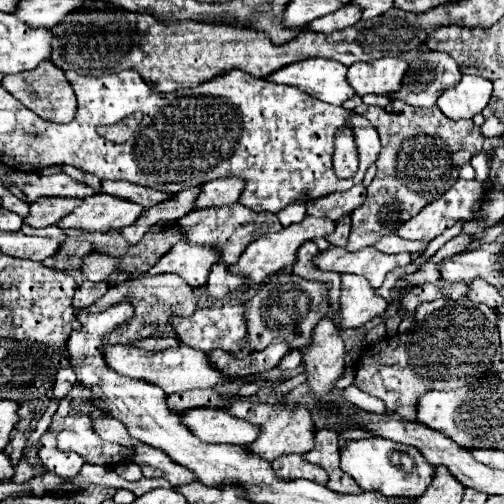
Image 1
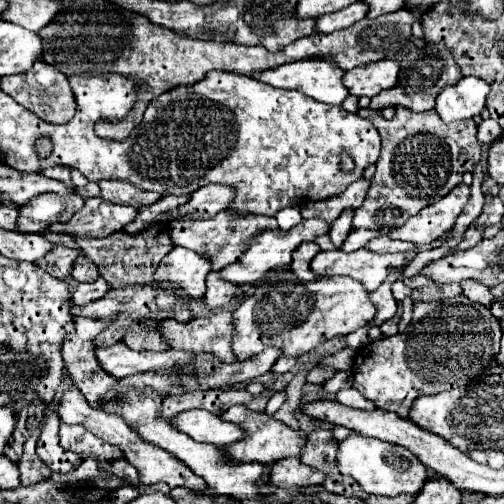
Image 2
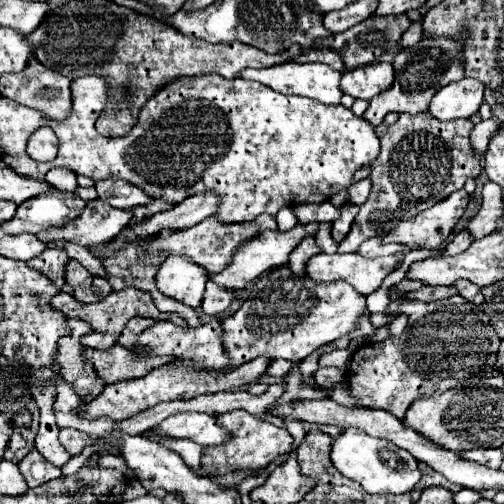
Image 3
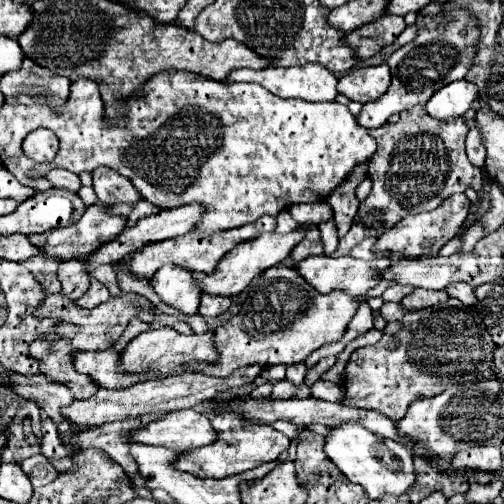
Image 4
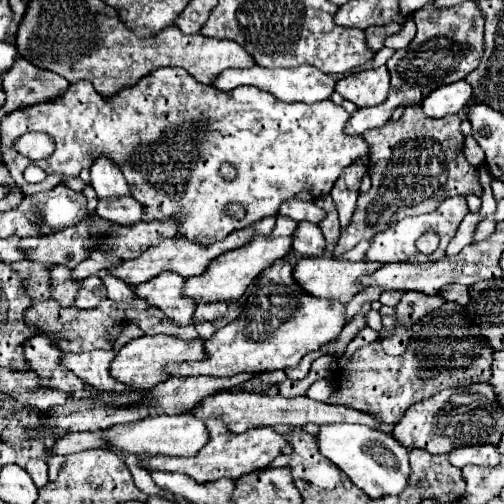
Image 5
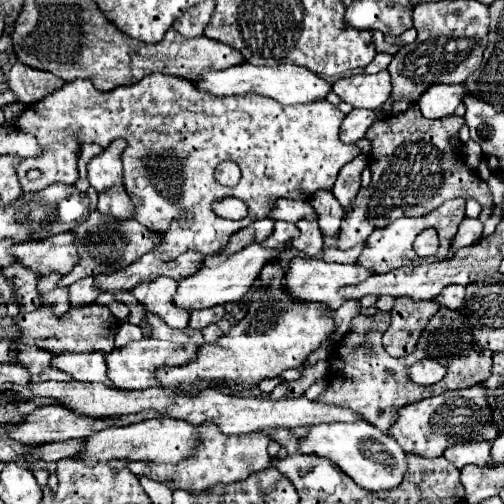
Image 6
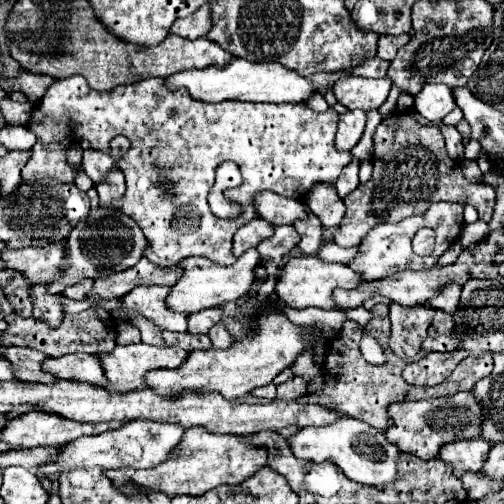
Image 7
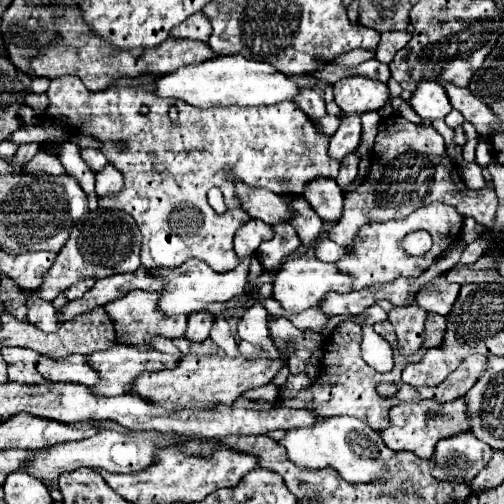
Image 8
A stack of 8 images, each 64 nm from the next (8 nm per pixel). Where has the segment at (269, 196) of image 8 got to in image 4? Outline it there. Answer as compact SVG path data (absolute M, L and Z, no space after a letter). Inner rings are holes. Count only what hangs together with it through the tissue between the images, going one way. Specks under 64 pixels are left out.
M314 202L314 204L292 204L286 208L292 218L298 222L298 224L322 224L324 220L330 220L334 214L332 214L332 208L330 204L326 202Z

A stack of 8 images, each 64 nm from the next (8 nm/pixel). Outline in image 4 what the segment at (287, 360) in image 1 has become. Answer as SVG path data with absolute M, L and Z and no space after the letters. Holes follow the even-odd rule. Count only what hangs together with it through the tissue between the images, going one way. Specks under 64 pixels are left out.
M276 366L276 368L264 368L260 372L262 378L266 378L268 382L278 382L278 380L284 380L286 376L286 366Z

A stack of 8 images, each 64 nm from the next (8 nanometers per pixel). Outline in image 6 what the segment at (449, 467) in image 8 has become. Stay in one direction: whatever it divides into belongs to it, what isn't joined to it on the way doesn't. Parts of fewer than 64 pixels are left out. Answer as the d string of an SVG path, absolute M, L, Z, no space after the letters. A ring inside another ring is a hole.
M468 442L468 444L456 444L446 448L442 456L450 460L458 470L462 470L468 464L488 466L492 462L490 448L492 448L492 442Z

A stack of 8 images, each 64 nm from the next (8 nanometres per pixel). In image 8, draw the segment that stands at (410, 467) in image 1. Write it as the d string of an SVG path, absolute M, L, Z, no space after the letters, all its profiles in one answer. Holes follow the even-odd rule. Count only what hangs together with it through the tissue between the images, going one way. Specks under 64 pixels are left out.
M330 416L318 420L314 426L308 428L294 428L288 430L284 438L278 440L280 446L286 448L286 456L290 462L294 462L300 468L332 468L336 470L346 482L358 484L358 482L372 482L380 474L384 474L384 464L394 452L384 446L380 440L380 432L368 428L362 420L348 418L348 416Z

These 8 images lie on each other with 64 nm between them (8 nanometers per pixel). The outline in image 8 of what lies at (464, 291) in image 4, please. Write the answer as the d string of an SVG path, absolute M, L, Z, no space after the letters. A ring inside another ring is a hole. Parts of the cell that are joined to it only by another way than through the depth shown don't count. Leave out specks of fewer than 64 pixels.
M438 276L418 292L416 306L424 308L426 312L444 316L452 308L454 300L458 296L458 290L460 290L460 284L450 284L444 276Z

